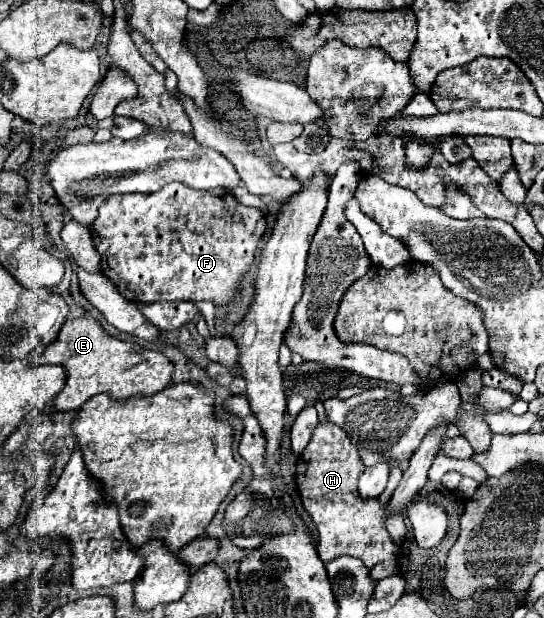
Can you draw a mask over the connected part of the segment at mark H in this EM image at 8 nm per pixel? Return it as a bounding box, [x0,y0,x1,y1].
[296,422,398,568]

